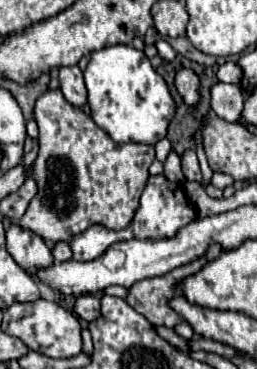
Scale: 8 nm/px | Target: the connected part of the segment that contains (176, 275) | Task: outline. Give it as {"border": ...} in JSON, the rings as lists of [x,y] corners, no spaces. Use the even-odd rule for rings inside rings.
{"border":[[[199,258],[197,262],[191,262],[189,266],[179,266],[177,270],[171,270],[165,276],[135,282],[129,288],[125,302],[133,306],[141,316],[145,316],[153,326],[173,328],[175,324],[181,322],[181,318],[167,306],[167,302],[169,298],[173,298],[177,286],[185,278],[197,274],[205,266],[205,262],[207,262],[205,258]]]}

